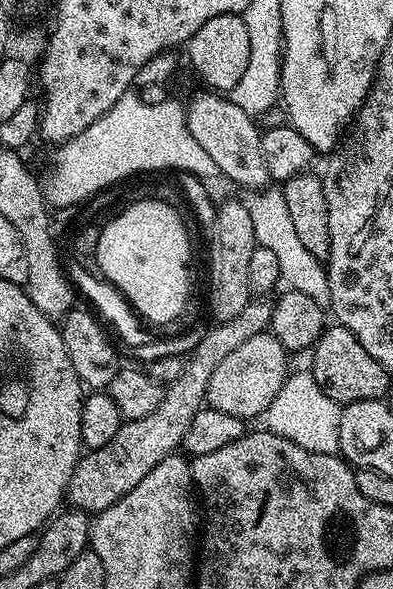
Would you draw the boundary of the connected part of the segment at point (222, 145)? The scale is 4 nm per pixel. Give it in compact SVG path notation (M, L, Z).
M201 89L185 107L185 120L191 129L191 137L199 141L199 145L215 161L218 172L226 175L233 183L250 190L260 190L270 184L269 171L263 161L261 148L261 131L256 127L254 116L243 113L239 105L235 105L224 94L210 89Z

